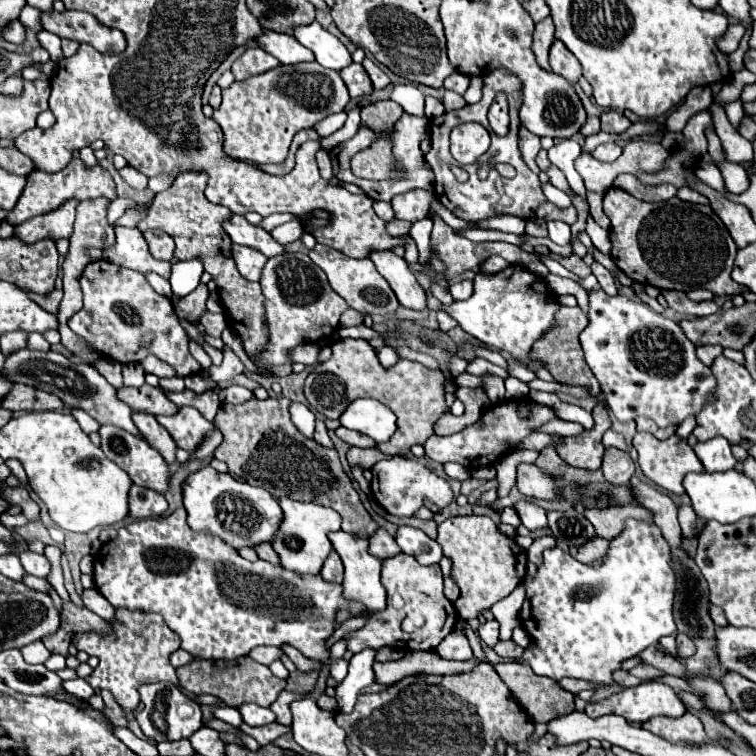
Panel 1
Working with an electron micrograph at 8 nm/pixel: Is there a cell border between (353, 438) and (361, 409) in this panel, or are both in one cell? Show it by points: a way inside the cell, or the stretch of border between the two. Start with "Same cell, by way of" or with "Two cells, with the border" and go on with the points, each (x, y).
Two cells, with the border (342, 426), (346, 427), (347, 429), (355, 430), (359, 433), (368, 435), (369, 437), (371, 437), (371, 439), (374, 439), (378, 444)

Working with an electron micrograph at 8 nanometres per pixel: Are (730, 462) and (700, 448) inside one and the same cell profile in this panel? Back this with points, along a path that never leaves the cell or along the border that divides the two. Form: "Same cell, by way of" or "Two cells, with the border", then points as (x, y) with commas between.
Same cell, by way of (709, 463)

